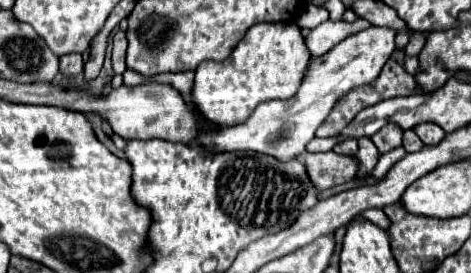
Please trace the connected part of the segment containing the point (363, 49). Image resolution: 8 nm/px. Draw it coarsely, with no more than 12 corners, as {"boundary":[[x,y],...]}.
{"boundary":[[372,27],[314,57],[298,93],[264,101],[200,143],[304,153],[334,105],[372,83],[394,29]]}

